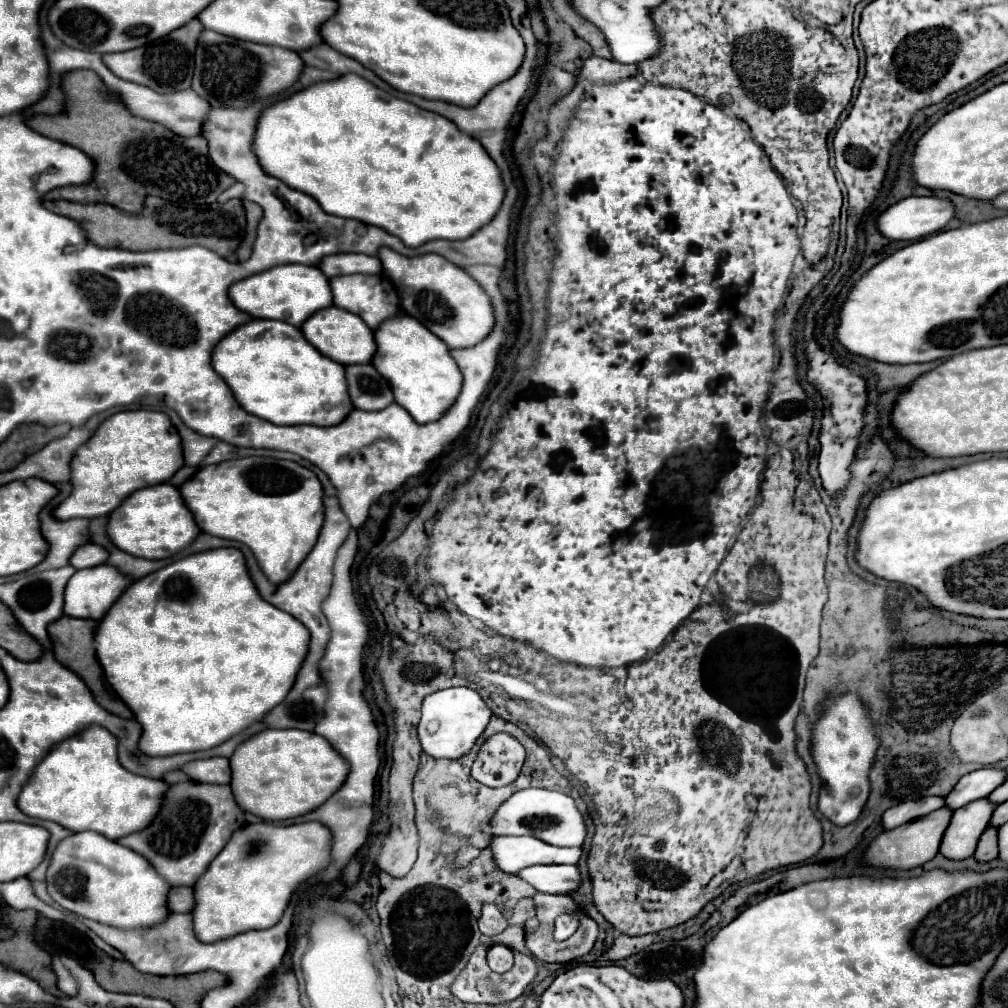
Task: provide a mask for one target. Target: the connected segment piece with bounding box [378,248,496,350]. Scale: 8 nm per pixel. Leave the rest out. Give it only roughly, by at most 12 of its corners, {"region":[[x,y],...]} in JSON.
{"region":[[380,248],[402,308],[454,348],[496,324],[490,296],[438,254]]}

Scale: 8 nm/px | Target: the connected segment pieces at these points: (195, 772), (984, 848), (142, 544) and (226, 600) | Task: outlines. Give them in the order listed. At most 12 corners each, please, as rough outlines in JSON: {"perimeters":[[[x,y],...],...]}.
{"perimeters":[[[228,758],[194,760],[182,768],[192,780],[230,784]],[[986,828],[974,856],[990,862],[998,856],[998,828]],[[172,484],[136,490],[108,522],[120,550],[180,554],[198,534]],[[238,548],[124,592],[96,654],[148,756],[292,690],[308,630]]]}

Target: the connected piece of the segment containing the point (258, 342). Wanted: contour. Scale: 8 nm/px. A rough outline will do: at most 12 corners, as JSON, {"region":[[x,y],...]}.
{"region":[[252,320],[214,370],[272,424],[336,426],[344,366],[300,328]]}

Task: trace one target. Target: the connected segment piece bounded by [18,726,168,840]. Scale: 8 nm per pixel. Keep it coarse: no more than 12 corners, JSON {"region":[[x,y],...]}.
{"region":[[90,726],[56,744],[18,796],[32,818],[120,840],[168,784],[128,772]]}

